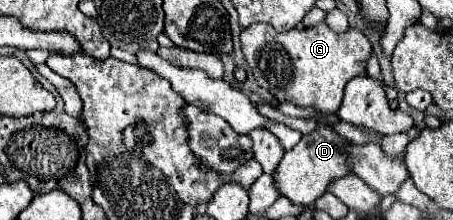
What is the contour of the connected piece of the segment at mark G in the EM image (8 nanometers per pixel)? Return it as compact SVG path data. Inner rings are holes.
M257 23L241 31L241 51L259 87L269 91L281 103L335 113L343 101L345 85L353 77L365 73L371 43L357 27L349 27L345 33L335 33L329 25L321 23L311 29L277 33L271 25Z

